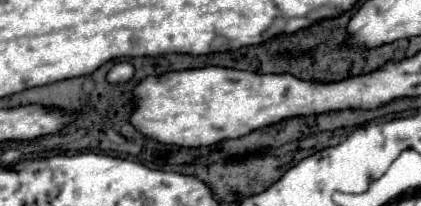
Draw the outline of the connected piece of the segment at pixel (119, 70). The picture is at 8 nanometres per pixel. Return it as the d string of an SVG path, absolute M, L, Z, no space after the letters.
M120 61L108 71L106 79L110 83L126 83L128 79L132 79L132 75L134 75L134 65L128 63L128 61Z

